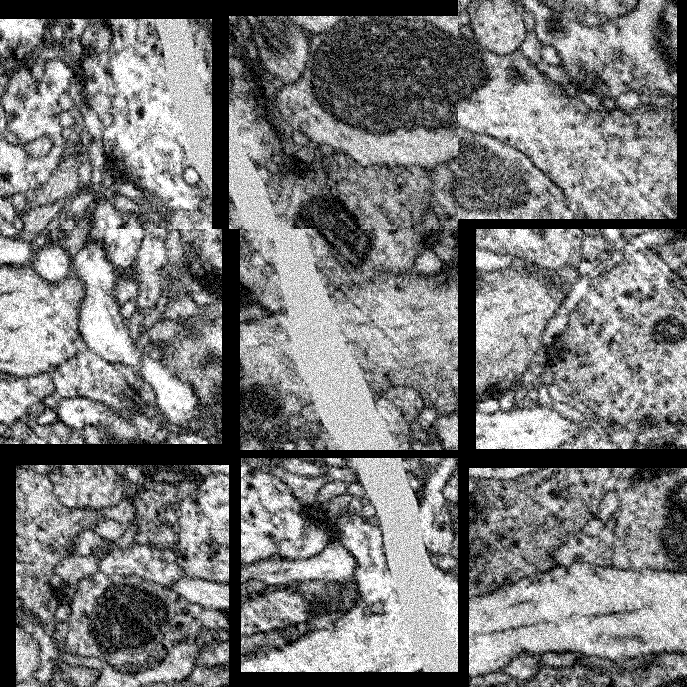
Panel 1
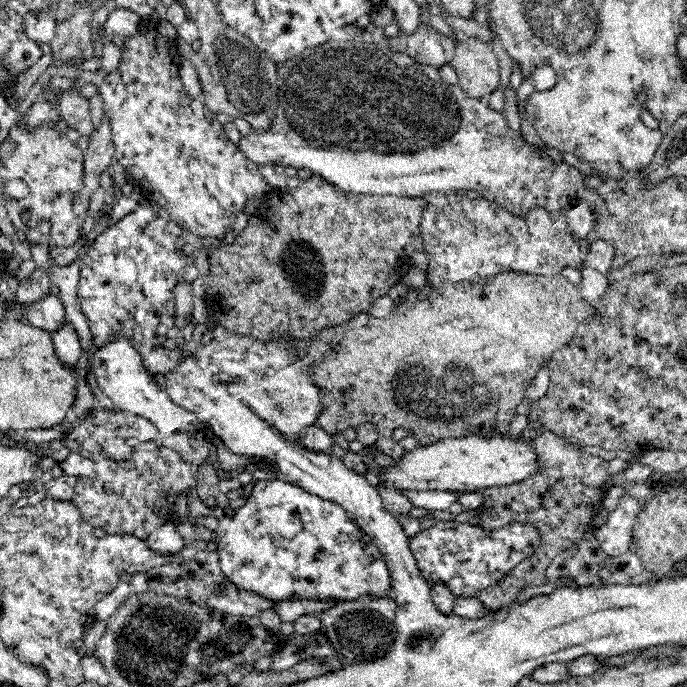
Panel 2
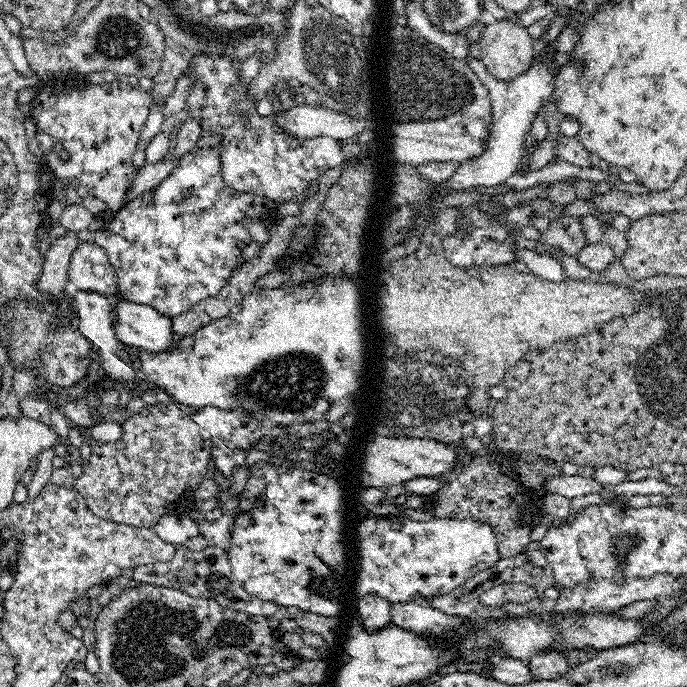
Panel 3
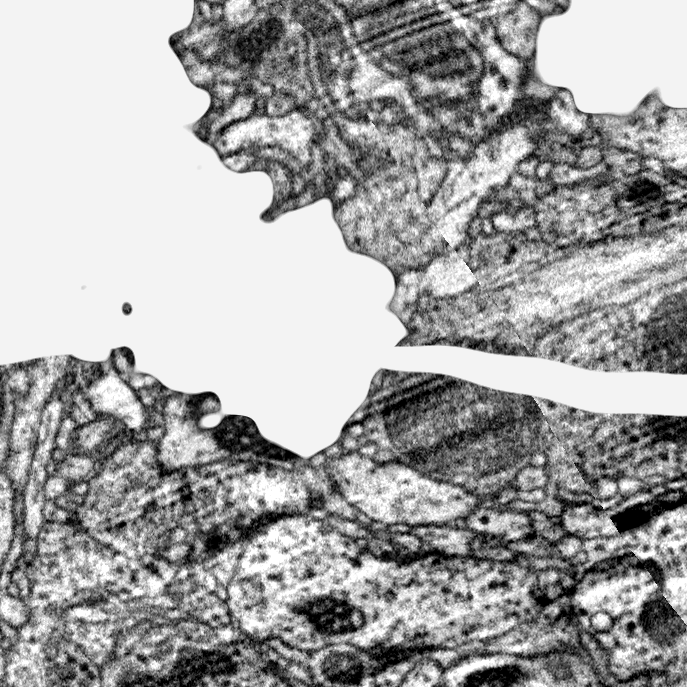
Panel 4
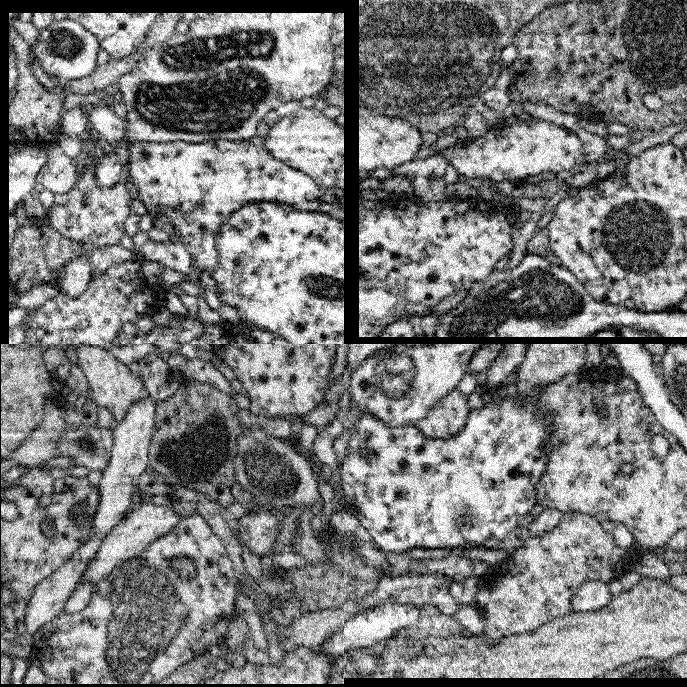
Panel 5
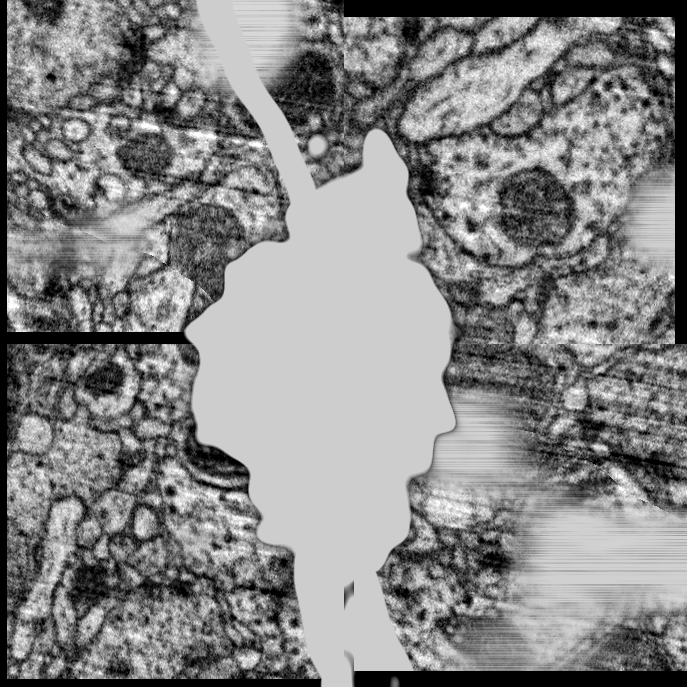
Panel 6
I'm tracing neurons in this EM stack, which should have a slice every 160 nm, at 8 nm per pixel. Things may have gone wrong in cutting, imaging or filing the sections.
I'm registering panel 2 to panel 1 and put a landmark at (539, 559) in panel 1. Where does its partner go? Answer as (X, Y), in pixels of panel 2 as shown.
(540, 570)

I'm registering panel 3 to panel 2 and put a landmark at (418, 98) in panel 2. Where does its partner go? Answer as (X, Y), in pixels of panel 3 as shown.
(436, 76)

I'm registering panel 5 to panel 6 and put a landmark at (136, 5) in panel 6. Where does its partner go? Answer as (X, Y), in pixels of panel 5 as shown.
(78, 360)

